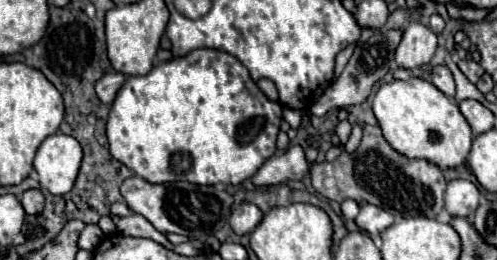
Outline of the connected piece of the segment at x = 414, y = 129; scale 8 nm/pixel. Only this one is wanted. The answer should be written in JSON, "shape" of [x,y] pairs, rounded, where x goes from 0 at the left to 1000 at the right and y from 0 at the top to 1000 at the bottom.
{"shape":[[[829,296],[821,312],[789,304],[785,319],[769,319],[748,388],[748,419],[777,542],[801,588],[825,612],[861,612],[889,650],[922,642],[938,619],[950,558],[946,481],[930,450],[922,404],[905,388],[869,312]]]}

